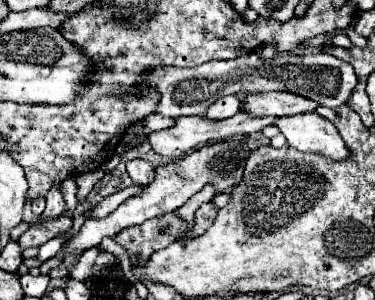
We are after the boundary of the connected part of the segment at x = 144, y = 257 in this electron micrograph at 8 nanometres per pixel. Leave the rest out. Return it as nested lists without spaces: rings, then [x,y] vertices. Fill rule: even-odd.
[[[165,213],[163,217],[149,219],[143,225],[127,227],[119,231],[113,239],[127,251],[131,267],[145,267],[153,251],[159,251],[173,241],[181,239],[185,233],[193,231],[193,227],[177,217],[175,213]]]

